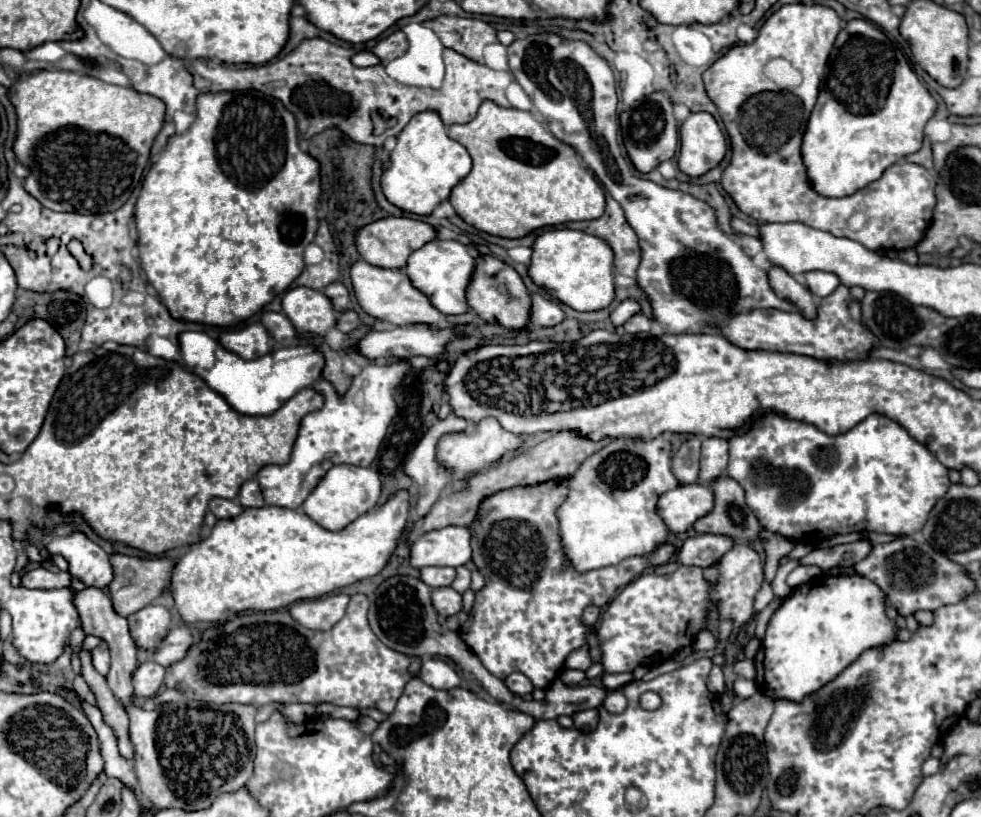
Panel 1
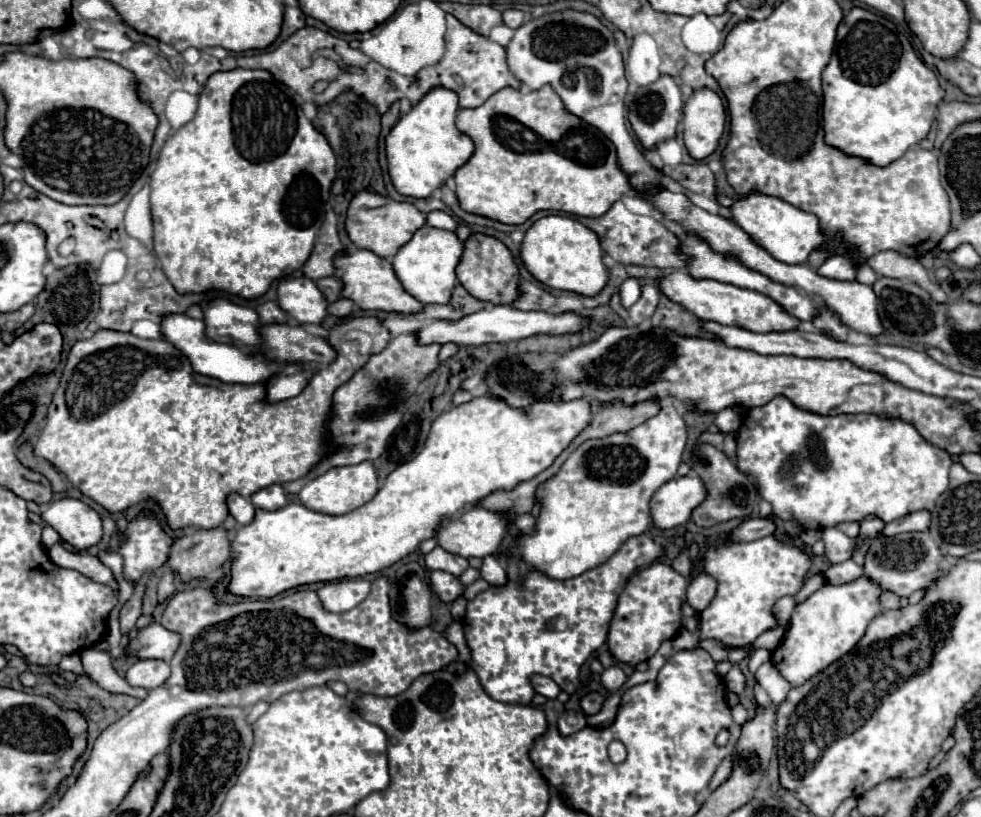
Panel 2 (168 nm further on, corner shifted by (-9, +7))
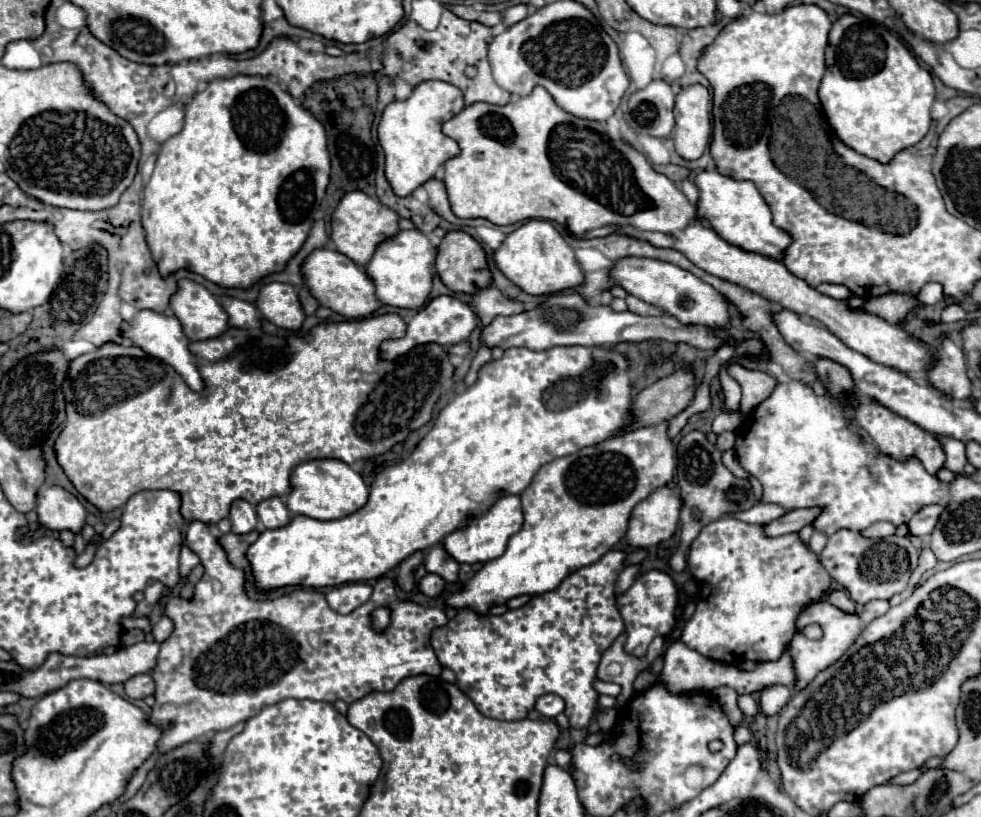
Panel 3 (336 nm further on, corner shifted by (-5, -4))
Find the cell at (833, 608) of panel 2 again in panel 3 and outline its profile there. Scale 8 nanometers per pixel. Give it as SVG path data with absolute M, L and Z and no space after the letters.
M825 599L813 603L807 611L801 613L801 617L797 619L797 629L807 627L811 623L821 625L821 629L823 629L823 637L821 639L807 639L807 637L803 637L799 633L791 641L791 659L795 663L795 677L797 677L795 679L795 693L799 693L801 689L805 689L815 679L817 673L821 673L823 669L827 669L829 665L833 665L855 643L855 639L863 631L863 623L861 623L861 619L859 619L857 613L845 613L845 611L841 611L839 607L831 605Z

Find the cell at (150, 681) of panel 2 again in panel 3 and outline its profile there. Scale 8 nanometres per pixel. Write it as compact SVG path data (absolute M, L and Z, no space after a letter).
M141 673L141 675L127 679L123 687L125 687L127 697L131 697L131 699L145 699L147 695L155 693L155 681L151 679L149 673Z

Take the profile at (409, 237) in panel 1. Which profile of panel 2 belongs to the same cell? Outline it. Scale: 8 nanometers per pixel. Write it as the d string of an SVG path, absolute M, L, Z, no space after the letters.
M357 192L347 208L345 230L349 240L363 250L371 250L377 256L391 258L407 240L411 240L413 232L425 224L425 216L409 202L395 202L377 192Z

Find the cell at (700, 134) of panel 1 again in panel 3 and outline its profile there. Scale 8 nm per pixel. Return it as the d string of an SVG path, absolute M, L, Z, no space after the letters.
M701 85L685 87L675 99L675 151L683 159L699 159L711 141L709 91Z

